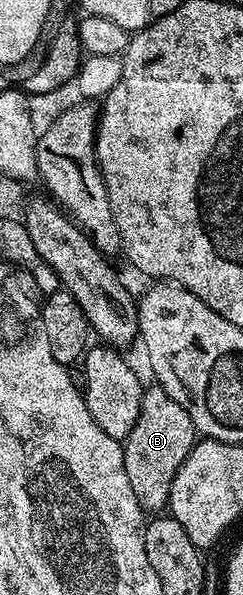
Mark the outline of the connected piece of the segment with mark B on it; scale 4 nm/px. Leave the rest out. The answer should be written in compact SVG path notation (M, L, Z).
M150 383L143 388L142 398L140 399L140 415L136 419L136 427L132 427L132 431L127 435L123 444L122 450L124 451L124 471L128 471L128 483L132 483L132 491L136 491L136 499L142 504L143 510L150 511L150 509L158 509L154 511L162 511L167 508L167 501L170 492L172 491L172 483L176 477L176 473L180 470L181 464L187 459L189 453L192 451L196 444L196 430L190 413L184 411L184 407L180 407L180 403L176 403L176 399L172 399L172 395L168 395L168 391L164 391L164 387L157 383Z

